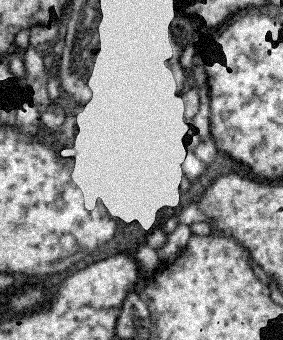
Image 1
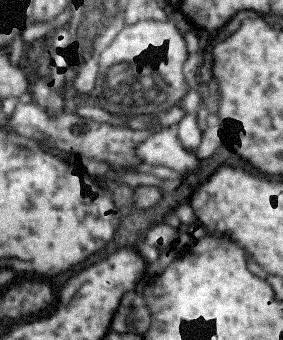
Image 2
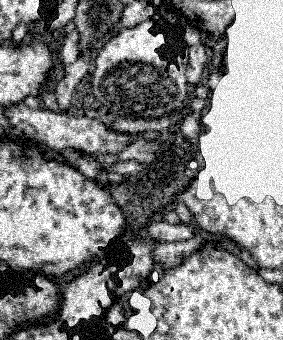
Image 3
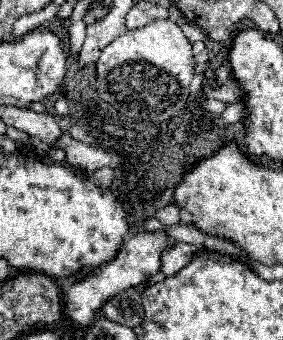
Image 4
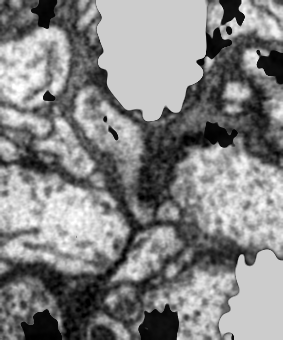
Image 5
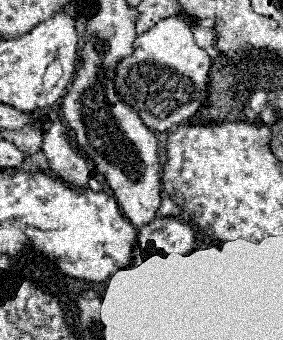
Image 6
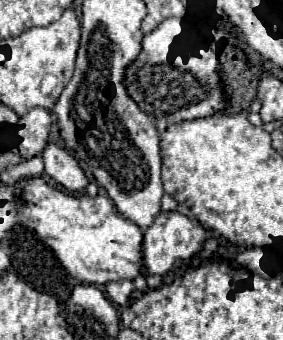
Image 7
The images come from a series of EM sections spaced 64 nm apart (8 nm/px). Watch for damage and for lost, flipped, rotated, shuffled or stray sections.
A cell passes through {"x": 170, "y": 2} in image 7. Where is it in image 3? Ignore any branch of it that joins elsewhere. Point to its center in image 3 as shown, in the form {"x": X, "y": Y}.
{"x": 139, "y": 11}

